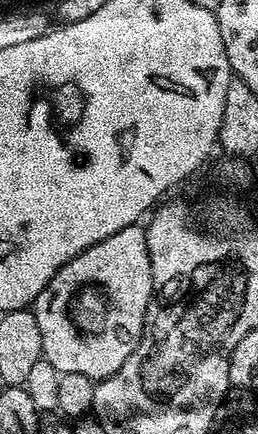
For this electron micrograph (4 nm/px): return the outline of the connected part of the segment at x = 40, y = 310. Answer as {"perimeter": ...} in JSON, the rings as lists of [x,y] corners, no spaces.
{"perimeter":[[[140,223],[132,224],[119,230],[119,234],[111,234],[111,238],[103,238],[103,242],[95,242],[95,246],[83,250],[58,270],[31,305],[35,322],[39,322],[39,334],[43,334],[41,355],[44,363],[49,363],[57,374],[87,374],[87,378],[95,382],[105,380],[115,374],[137,349],[137,343],[147,328],[147,313],[152,299],[151,254],[147,250],[144,227]]]}

